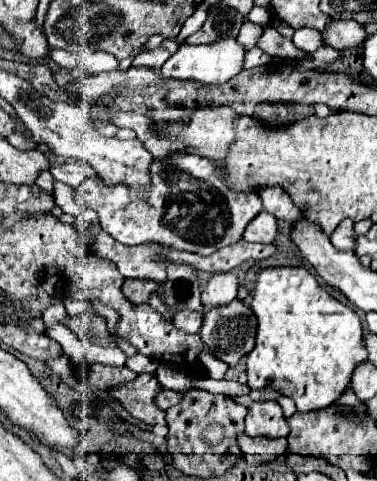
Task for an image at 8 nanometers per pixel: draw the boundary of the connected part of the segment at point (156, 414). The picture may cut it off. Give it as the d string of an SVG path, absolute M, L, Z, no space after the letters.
M141 373L135 381L123 383L111 395L115 399L119 399L123 403L123 407L139 421L143 421L147 425L157 425L157 423L163 425L165 423L165 411L161 411L153 403L159 389L161 389L161 383L155 379L155 375Z

